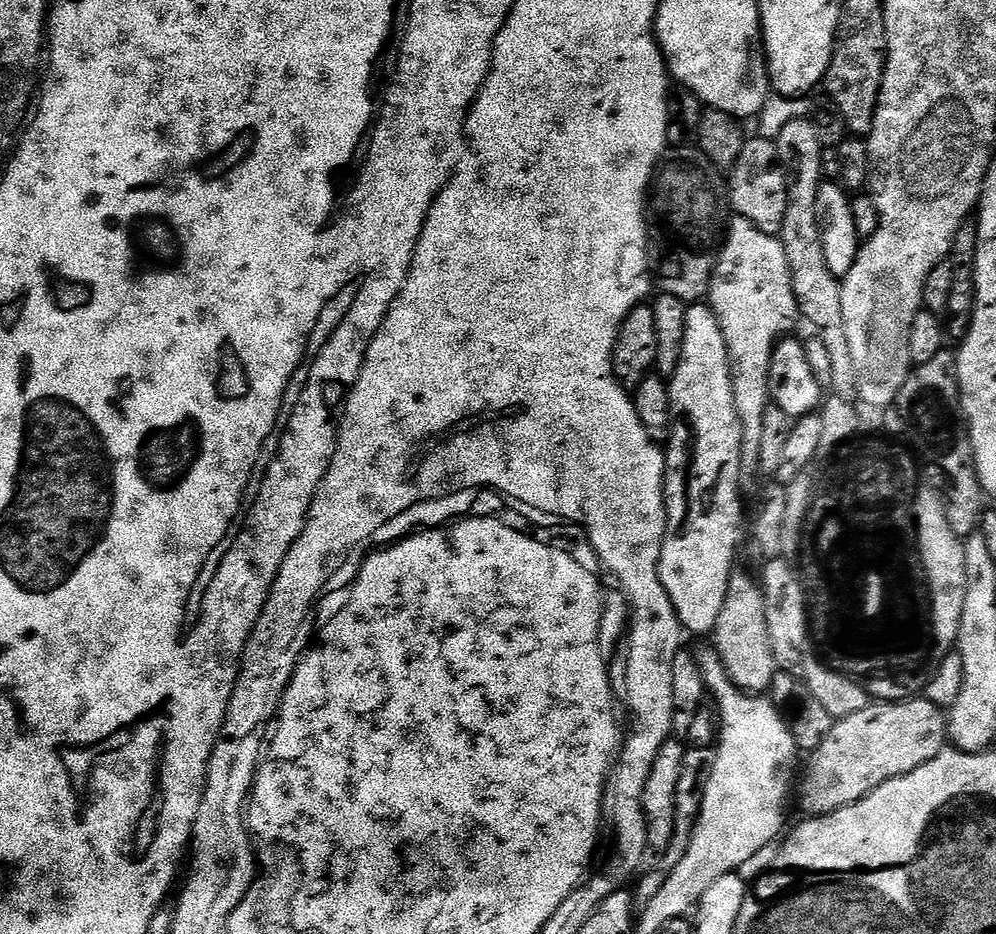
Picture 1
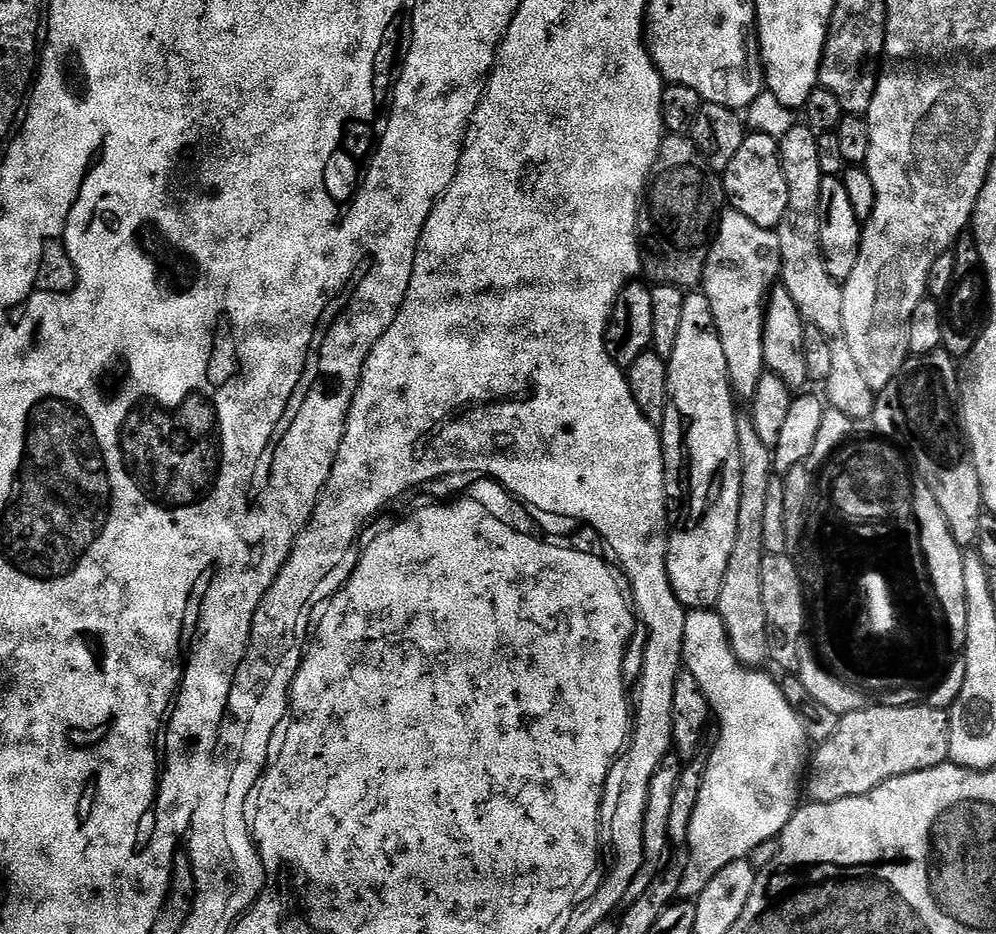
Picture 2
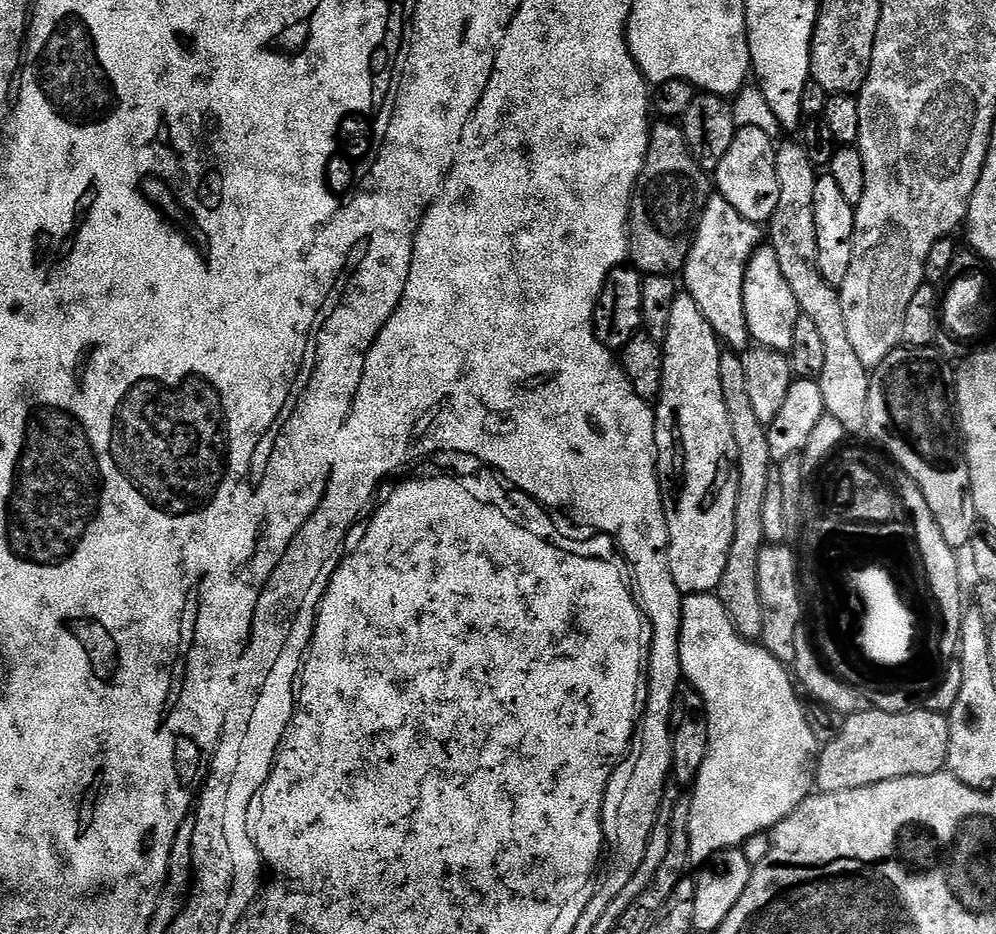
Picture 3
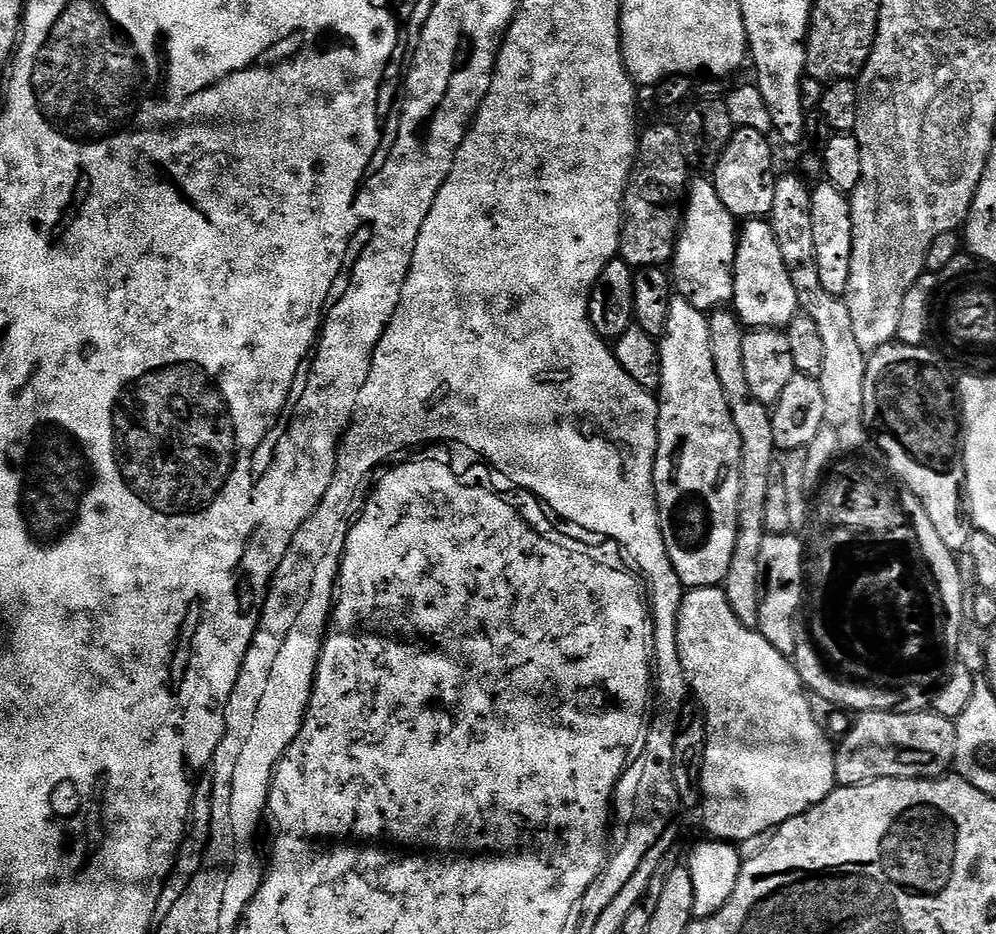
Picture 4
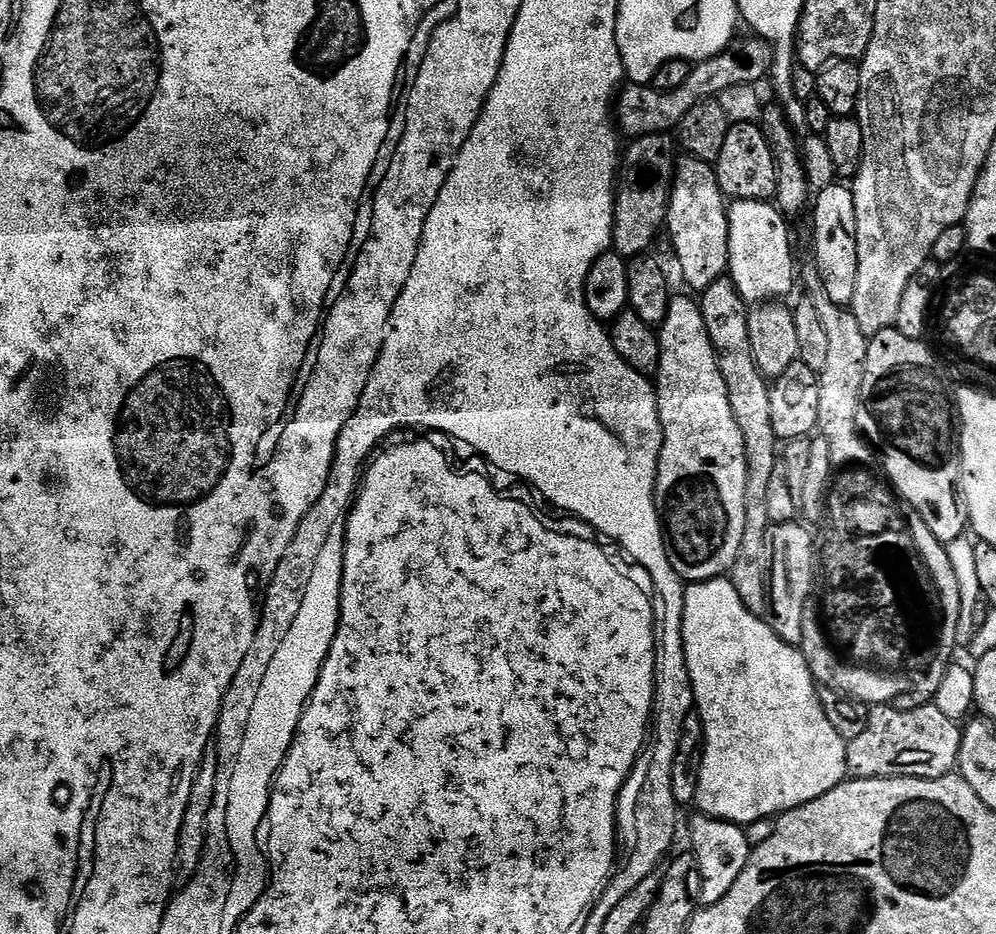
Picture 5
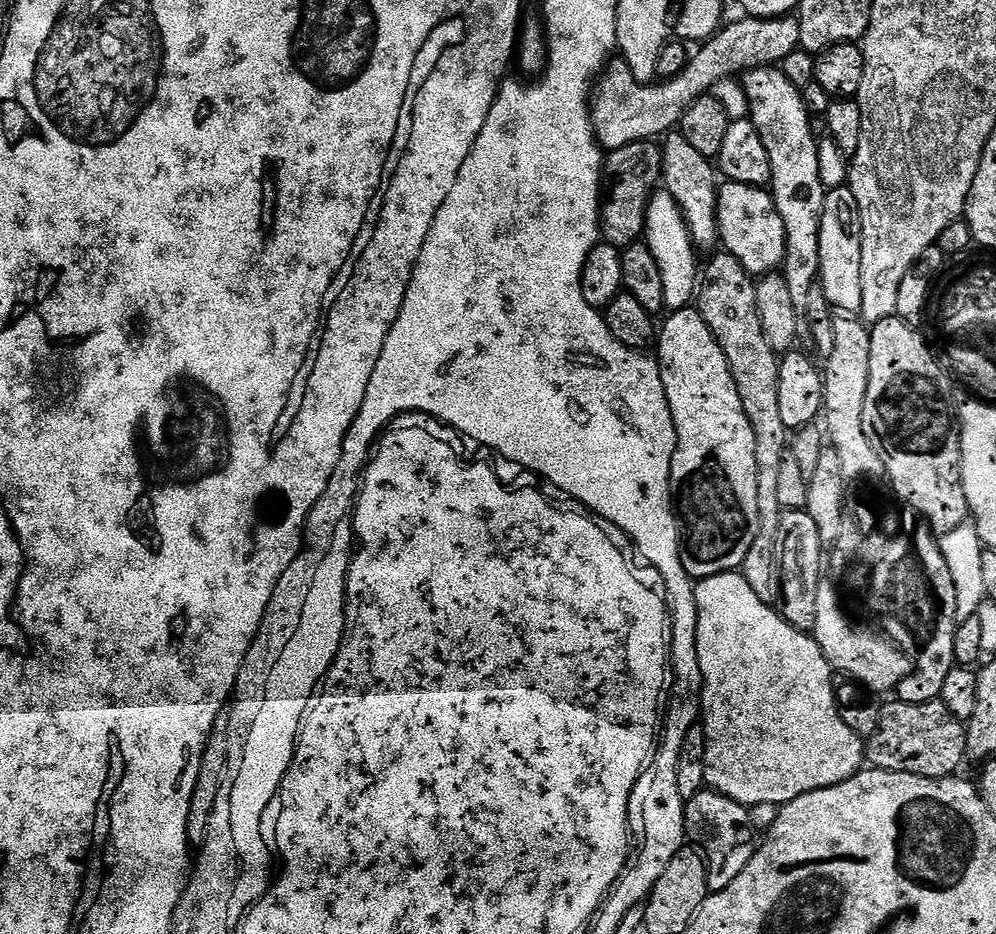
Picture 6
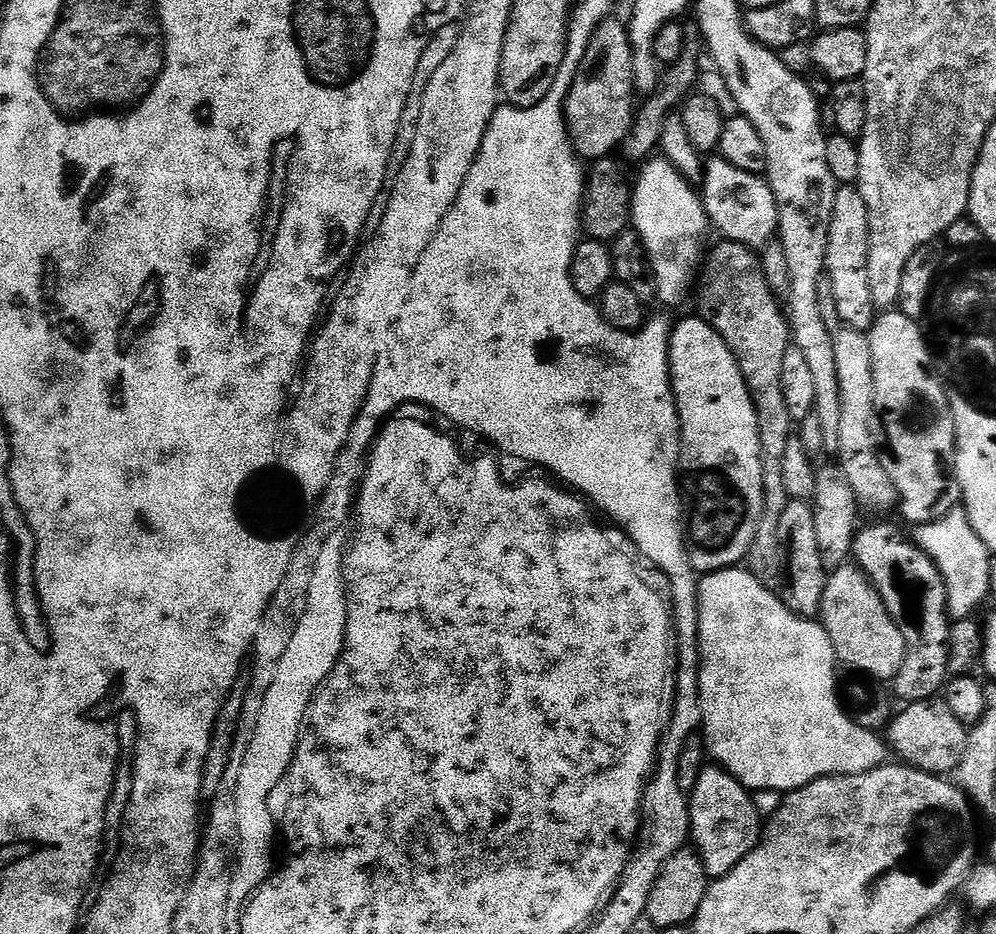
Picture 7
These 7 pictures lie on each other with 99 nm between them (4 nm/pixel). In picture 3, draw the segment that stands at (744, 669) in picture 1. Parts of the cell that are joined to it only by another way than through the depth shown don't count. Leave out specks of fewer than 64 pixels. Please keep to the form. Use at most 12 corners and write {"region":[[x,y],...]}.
{"region":[[721,351],[722,398],[740,467],[734,538],[718,595],[759,641],[758,554],[774,461],[744,362]]}

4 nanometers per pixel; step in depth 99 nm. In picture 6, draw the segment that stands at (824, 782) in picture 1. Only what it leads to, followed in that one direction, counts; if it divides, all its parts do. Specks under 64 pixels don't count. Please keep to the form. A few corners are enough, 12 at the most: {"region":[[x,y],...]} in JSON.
{"region":[[893,699],[866,740],[890,774],[943,781],[965,763],[965,721],[941,700]]}

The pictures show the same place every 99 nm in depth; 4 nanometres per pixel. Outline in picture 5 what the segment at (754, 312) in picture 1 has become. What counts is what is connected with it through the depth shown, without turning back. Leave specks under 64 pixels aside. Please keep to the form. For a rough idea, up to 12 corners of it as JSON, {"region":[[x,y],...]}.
{"region":[[709,161],[677,163],[666,236],[704,293],[727,273],[728,204]]}

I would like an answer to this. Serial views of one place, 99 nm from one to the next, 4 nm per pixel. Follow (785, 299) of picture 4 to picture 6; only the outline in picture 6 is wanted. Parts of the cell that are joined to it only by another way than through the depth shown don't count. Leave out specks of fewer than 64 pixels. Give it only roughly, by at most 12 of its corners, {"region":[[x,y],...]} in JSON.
{"region":[[724,182],[719,243],[753,278],[779,269],[771,191]]}

